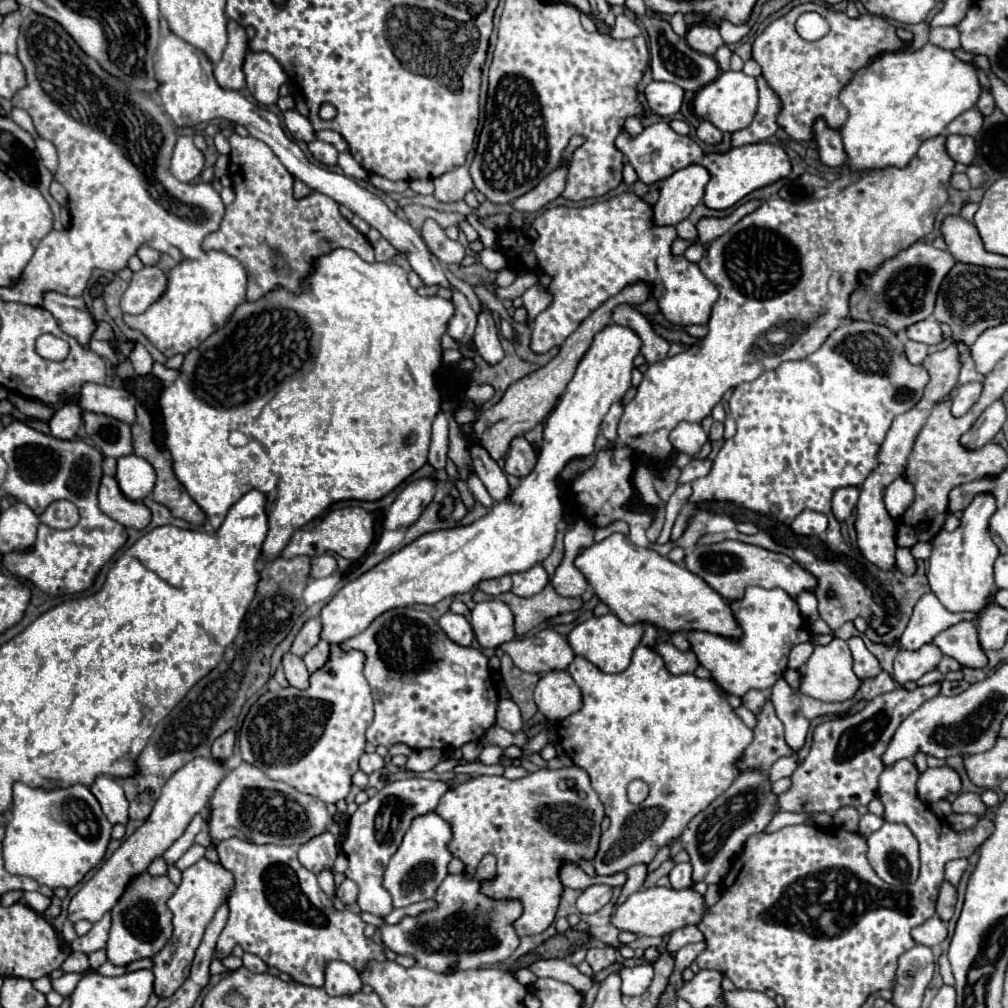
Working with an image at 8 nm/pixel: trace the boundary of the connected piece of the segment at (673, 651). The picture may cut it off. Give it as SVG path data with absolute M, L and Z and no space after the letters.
M663 641L663 643L655 645L655 651L663 657L667 671L671 671L673 675L693 673L697 669L697 665L699 665L693 651L679 651L669 641Z

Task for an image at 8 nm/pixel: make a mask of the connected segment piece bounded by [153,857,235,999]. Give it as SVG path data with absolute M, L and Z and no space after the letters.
M199 859L195 865L183 871L183 881L177 887L175 895L167 901L169 909L173 911L173 937L169 943L159 951L153 961L153 973L155 973L155 993L163 999L175 993L175 989L181 987L181 983L187 979L187 971L191 969L195 951L203 939L207 923L211 923L215 911L227 903L231 895L231 887L235 885L235 877L231 871L227 871L219 861L209 861L209 859Z

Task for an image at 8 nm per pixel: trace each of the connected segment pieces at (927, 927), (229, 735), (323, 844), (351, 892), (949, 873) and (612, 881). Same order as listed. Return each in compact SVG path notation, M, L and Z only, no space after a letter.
M933 915L923 925L915 927L911 931L911 937L915 939L915 943L933 947L933 945L939 945L947 937L947 927L945 927L945 923L937 915Z
M235 729L225 731L219 739L215 739L211 753L215 755L215 759L229 759L233 753L233 747L235 747Z
M323 831L323 835L317 835L315 839L309 839L307 843L299 845L299 861L313 873L319 873L325 867L331 869L335 857L337 841L331 831Z
M345 879L339 887L337 887L337 895L339 899L345 903L345 905L351 905L357 901L357 885L351 881L351 879Z
M955 859L955 861L949 861L947 867L945 867L945 879L957 887L961 875L965 873L967 869L967 859Z
M615 873L609 877L593 877L593 883L605 883L609 887L623 887L627 881L627 873Z

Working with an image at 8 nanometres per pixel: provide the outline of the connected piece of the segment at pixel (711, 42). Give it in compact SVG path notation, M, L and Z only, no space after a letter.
M699 23L699 25L693 25L687 35L685 35L687 43L699 51L699 53L705 53L705 55L713 55L717 47L723 45L723 39L719 35L719 29L709 29L709 25L705 23Z

